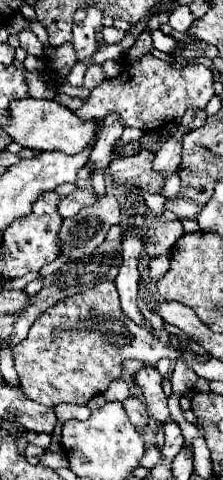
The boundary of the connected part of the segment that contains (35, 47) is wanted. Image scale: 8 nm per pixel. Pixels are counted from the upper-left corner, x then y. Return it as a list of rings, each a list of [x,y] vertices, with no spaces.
[[[23,30],[19,34],[19,42],[21,42],[21,48],[31,54],[31,56],[43,56],[43,46],[39,44],[37,36],[31,32],[31,30]]]

